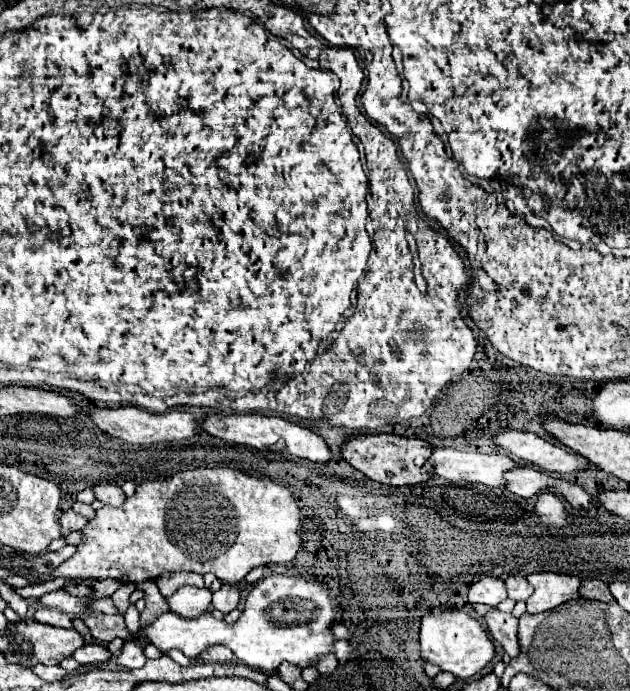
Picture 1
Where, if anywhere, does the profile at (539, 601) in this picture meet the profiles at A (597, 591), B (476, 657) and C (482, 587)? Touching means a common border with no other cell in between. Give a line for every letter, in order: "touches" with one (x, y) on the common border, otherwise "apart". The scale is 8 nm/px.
A: touches (578, 587)
B: apart
C: apart

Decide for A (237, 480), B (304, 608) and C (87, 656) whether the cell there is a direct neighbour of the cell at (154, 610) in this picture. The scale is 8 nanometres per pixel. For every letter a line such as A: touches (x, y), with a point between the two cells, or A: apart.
A: touches (145, 580)
B: touches (155, 617)
C: apart

